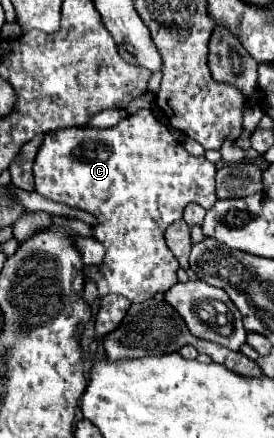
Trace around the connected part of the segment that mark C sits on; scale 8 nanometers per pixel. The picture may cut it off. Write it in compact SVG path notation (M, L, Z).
M145 108L105 130L71 126L47 132L35 158L33 174L35 190L39 194L55 202L87 210L99 218L99 226L93 228L93 238L105 246L107 254L99 266L85 268L85 278L93 278L97 282L101 296L121 294L133 304L145 302L177 284L179 262L165 246L165 228L175 220L181 220L187 204L195 202L209 210L217 202L215 164L211 164L205 156L191 156L175 138L171 128Z

